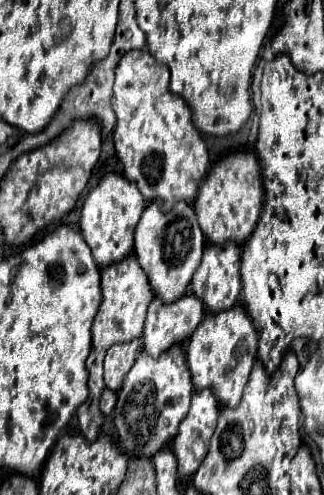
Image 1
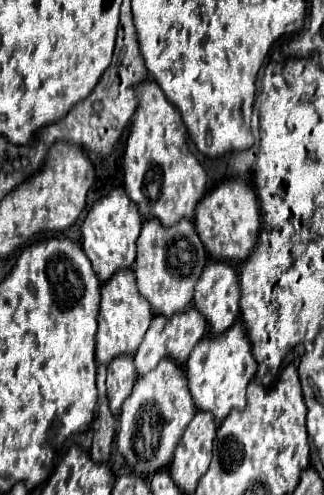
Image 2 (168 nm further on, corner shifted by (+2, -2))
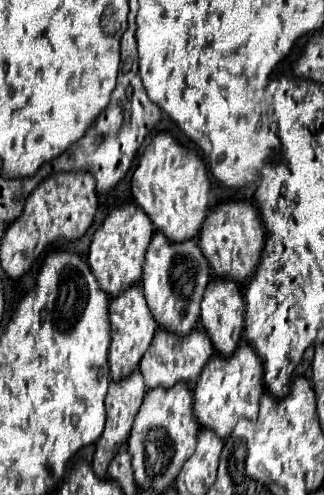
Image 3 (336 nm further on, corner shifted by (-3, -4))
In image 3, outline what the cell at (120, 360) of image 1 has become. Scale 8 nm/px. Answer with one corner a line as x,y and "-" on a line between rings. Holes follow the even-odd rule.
135,370
131,376
123,378
123,382
111,382
111,388
105,396
105,406
107,406
107,424
105,424
105,432
103,436
99,438
97,442
97,450
95,450
95,456
93,456
93,470
97,476
101,478
107,478
107,468
109,468
109,462
113,460
113,456
117,454
117,450
127,442
129,438
129,432
131,432
131,426
133,426
133,420
143,404
143,398
145,398
145,384
143,384
143,374
139,370

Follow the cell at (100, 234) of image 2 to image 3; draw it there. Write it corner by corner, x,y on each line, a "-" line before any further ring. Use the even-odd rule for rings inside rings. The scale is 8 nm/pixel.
123,204
115,208
105,222
97,228
91,248
89,248
89,266
99,282
99,286
111,296
119,296
123,290
135,286
141,282
143,276
143,262
145,262
145,250
151,242
155,228
147,214
137,204

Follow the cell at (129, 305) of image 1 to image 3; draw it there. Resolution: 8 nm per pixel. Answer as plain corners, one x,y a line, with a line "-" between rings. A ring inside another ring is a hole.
139,284
127,288
127,292
121,292
117,298
111,300
109,320
111,320
111,348
109,348
111,380
123,380
139,366
139,360
149,348
153,334
157,332
159,326
155,324
155,318
151,316
151,310
145,304
145,296

